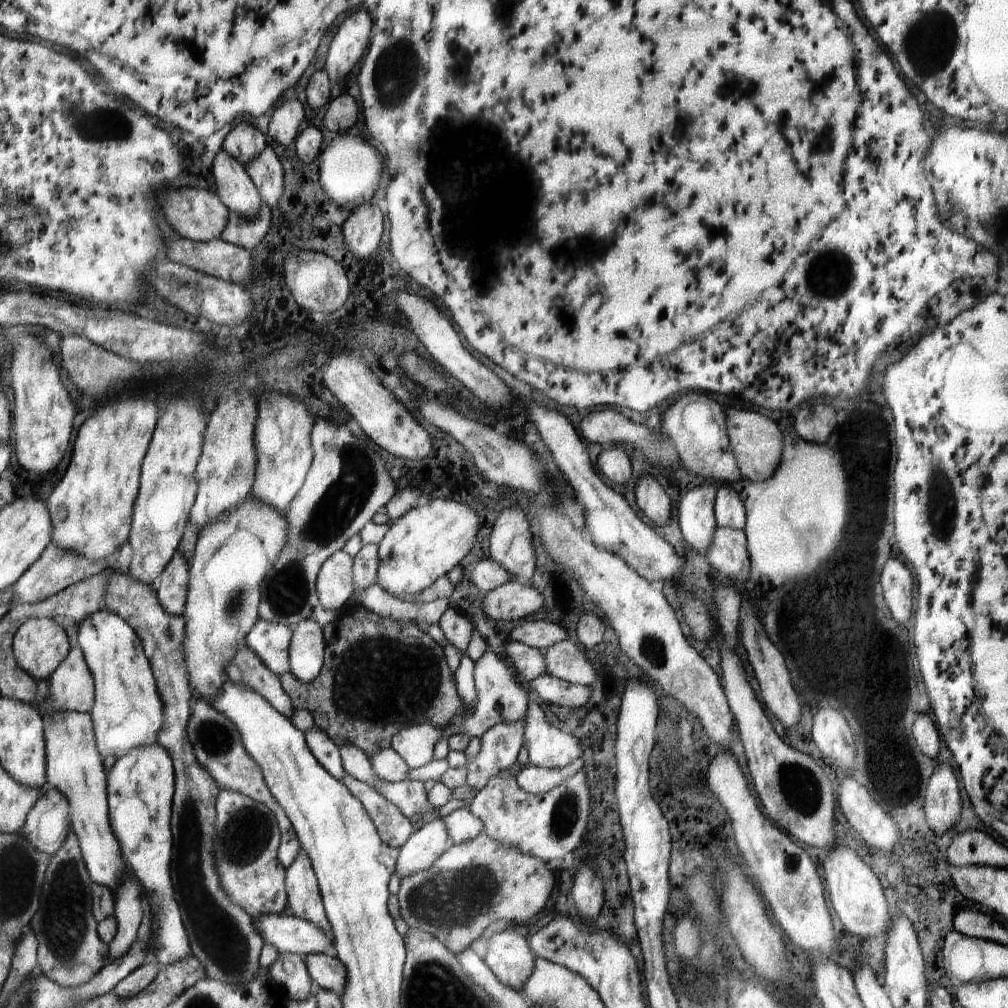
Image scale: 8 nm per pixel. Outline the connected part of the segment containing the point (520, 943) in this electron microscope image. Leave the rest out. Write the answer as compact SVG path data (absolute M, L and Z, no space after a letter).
M505 930L488 940L488 953L483 960L494 974L522 996L523 988L535 965L533 951L524 936Z

